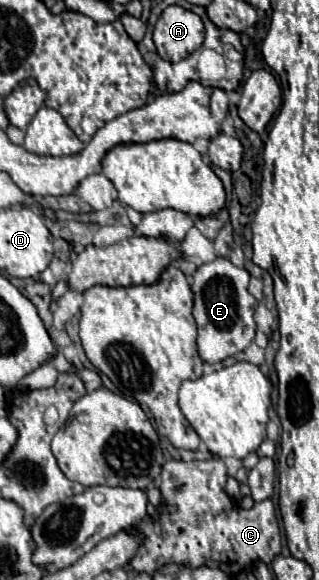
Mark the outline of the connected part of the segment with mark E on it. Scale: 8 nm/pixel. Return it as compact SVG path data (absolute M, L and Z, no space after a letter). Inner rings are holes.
M217 257L211 263L201 265L195 275L193 275L193 293L195 293L195 307L193 307L193 317L197 321L197 347L199 355L203 357L205 363L217 363L223 361L225 357L237 355L245 351L251 341L255 339L255 309L259 301L249 295L247 291L249 285L249 273L241 267L231 265L225 257Z

